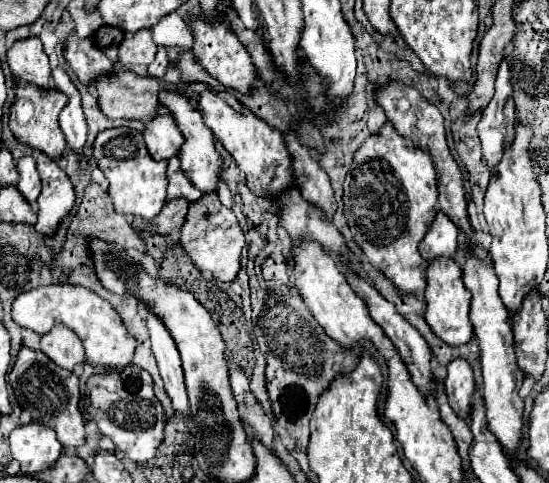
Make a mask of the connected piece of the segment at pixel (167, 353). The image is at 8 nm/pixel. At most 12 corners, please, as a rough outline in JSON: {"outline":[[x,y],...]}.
{"outline":[[147,311],[151,351],[173,409],[187,419],[181,357],[171,333]]}

